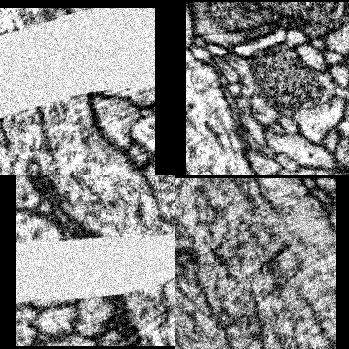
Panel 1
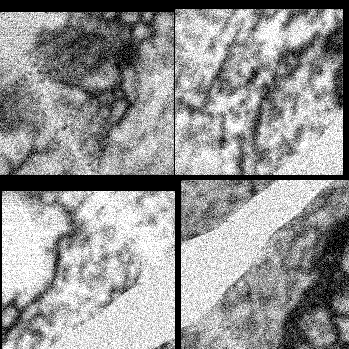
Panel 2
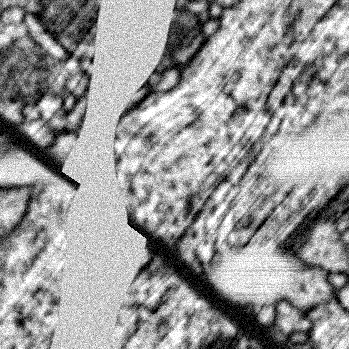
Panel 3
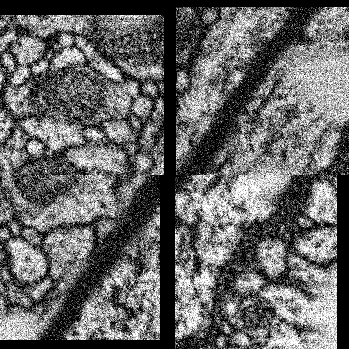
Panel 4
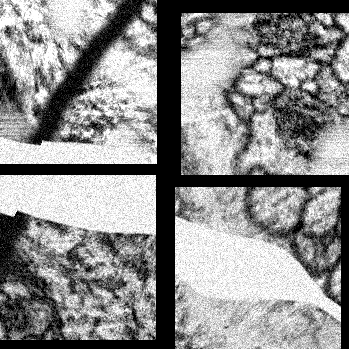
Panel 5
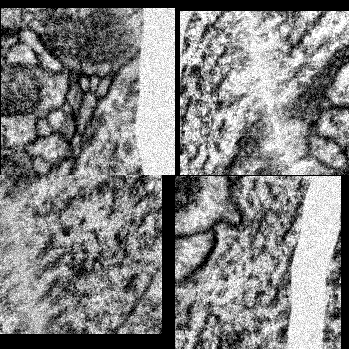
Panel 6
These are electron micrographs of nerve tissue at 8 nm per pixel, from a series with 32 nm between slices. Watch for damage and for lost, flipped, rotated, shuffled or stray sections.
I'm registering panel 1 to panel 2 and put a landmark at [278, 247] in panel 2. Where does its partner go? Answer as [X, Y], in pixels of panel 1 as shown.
[98, 184]

